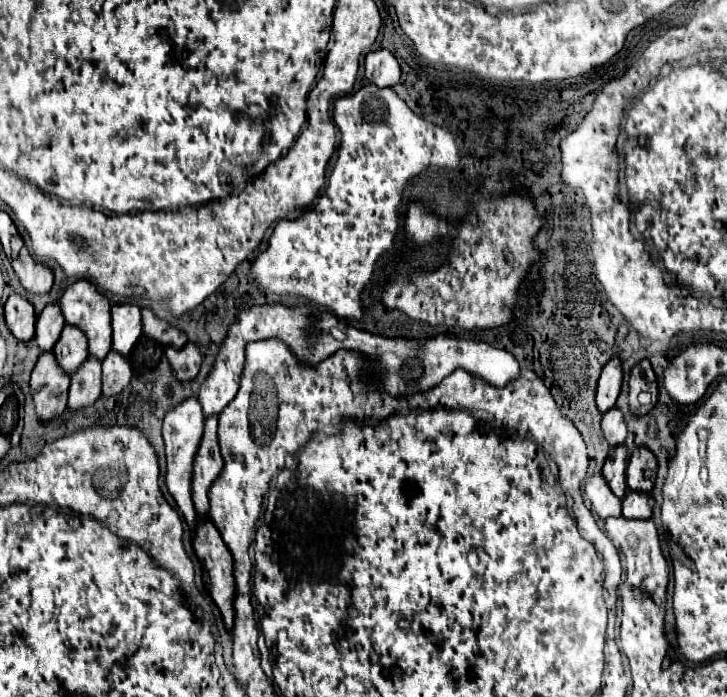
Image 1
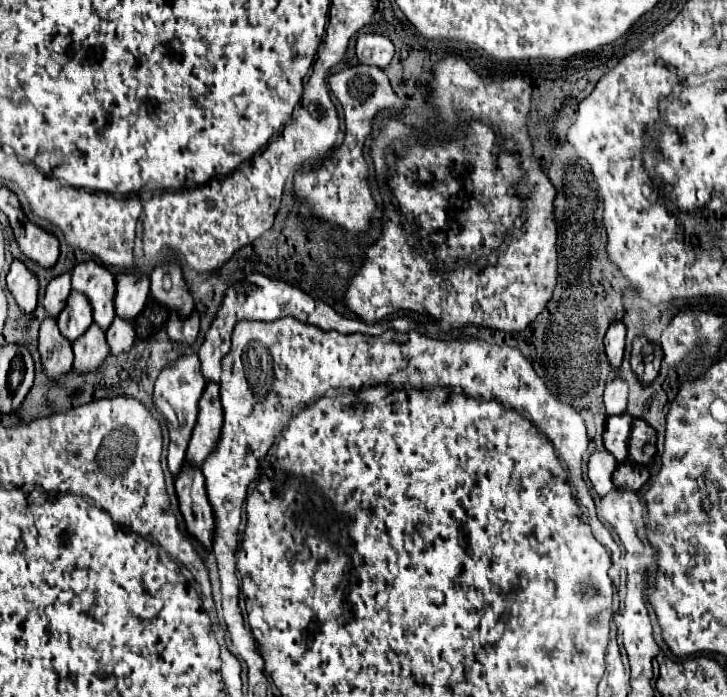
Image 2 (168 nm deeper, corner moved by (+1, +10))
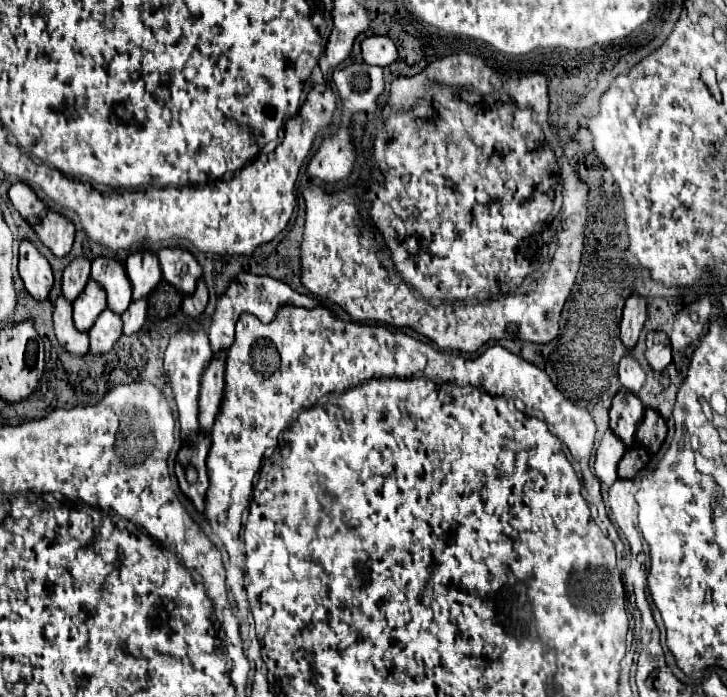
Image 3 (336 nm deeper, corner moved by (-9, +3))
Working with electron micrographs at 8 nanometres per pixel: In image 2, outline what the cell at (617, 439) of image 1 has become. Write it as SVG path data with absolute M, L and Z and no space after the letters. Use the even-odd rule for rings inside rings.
M615 377L607 381L605 385L605 409L609 415L621 415L625 413L627 405L627 381L621 377Z

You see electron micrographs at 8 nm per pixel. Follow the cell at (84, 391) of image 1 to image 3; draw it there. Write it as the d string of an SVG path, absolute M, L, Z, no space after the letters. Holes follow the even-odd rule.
M103 310L99 314L99 320L93 324L89 332L89 342L91 342L91 352L93 354L103 354L109 352L115 342L121 338L121 316L115 316L111 310Z

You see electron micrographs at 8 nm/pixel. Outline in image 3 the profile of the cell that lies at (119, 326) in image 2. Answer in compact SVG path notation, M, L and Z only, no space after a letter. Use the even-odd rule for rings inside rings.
M137 300L131 302L127 312L123 312L123 334L131 336L135 332L139 332L145 324L145 314L147 314L147 300Z

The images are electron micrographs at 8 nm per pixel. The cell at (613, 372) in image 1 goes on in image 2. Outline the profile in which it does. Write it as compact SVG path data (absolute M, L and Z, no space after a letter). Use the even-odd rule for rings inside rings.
M615 321L605 335L605 353L613 367L621 365L623 349L625 349L625 325L621 321Z

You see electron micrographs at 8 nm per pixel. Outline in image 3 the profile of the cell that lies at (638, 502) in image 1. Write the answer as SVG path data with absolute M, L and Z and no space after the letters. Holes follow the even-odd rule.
M635 444L635 448L631 448L631 452L625 452L623 460L619 462L619 478L633 480L647 466L649 458L649 452Z

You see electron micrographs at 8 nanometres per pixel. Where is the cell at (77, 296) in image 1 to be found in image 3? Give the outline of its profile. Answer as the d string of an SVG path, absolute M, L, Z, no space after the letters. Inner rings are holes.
M95 258L91 264L91 280L107 292L107 308L123 314L131 304L131 282L127 280L125 266L111 258Z

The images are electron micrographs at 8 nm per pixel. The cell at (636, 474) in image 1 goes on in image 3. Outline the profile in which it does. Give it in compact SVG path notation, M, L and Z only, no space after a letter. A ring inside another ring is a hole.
M647 408L643 422L635 434L635 442L641 444L641 448L645 448L649 454L657 454L665 436L667 436L665 420L655 410Z

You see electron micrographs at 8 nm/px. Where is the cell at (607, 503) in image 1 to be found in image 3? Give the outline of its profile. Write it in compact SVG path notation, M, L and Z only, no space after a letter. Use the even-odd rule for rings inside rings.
M611 430L605 432L603 442L597 448L597 456L595 456L595 474L607 488L615 484L617 464L621 462L625 452L627 452L627 448L623 448L623 444L619 444L619 438Z

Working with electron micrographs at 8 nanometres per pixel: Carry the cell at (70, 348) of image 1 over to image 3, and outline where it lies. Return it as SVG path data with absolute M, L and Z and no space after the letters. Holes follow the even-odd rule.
M89 280L87 288L79 294L79 298L73 304L73 322L79 332L89 332L91 326L95 324L97 316L107 308L103 290L99 284Z

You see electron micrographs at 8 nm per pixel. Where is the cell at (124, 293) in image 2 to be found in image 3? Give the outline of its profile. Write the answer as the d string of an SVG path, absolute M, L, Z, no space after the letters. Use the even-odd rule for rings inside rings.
M137 252L125 260L127 276L133 284L133 300L147 298L161 280L161 266L155 254Z

